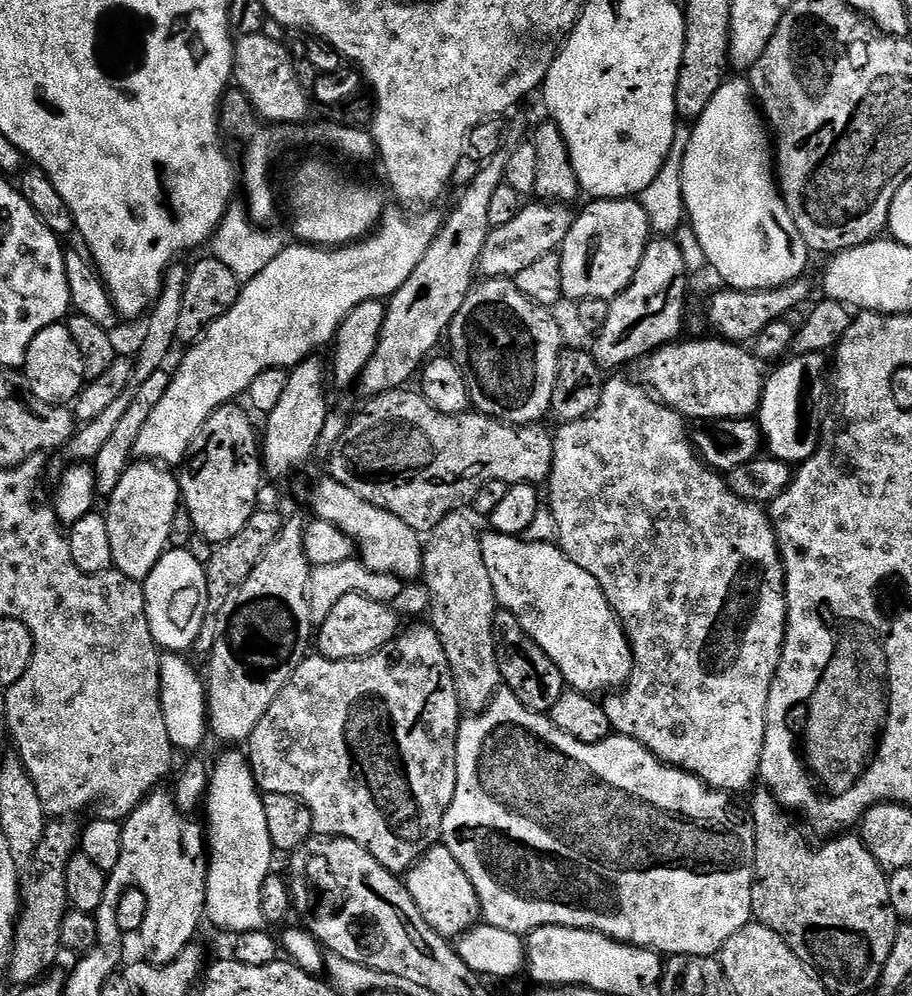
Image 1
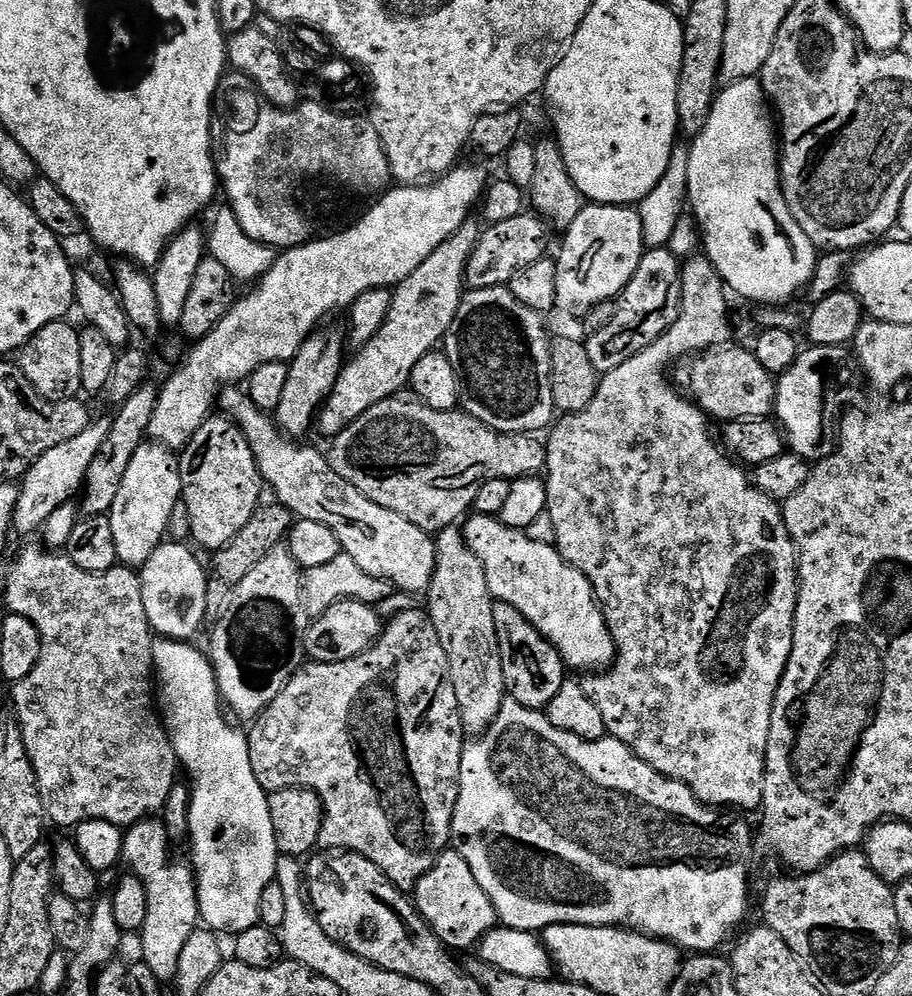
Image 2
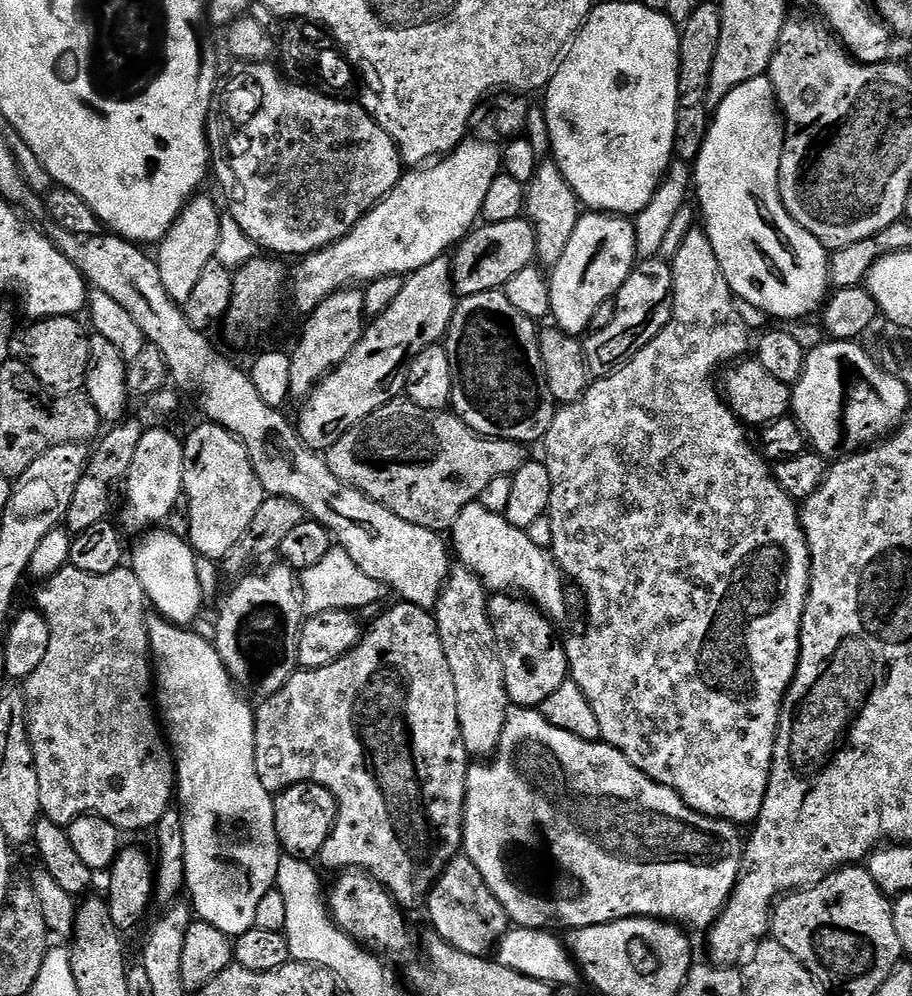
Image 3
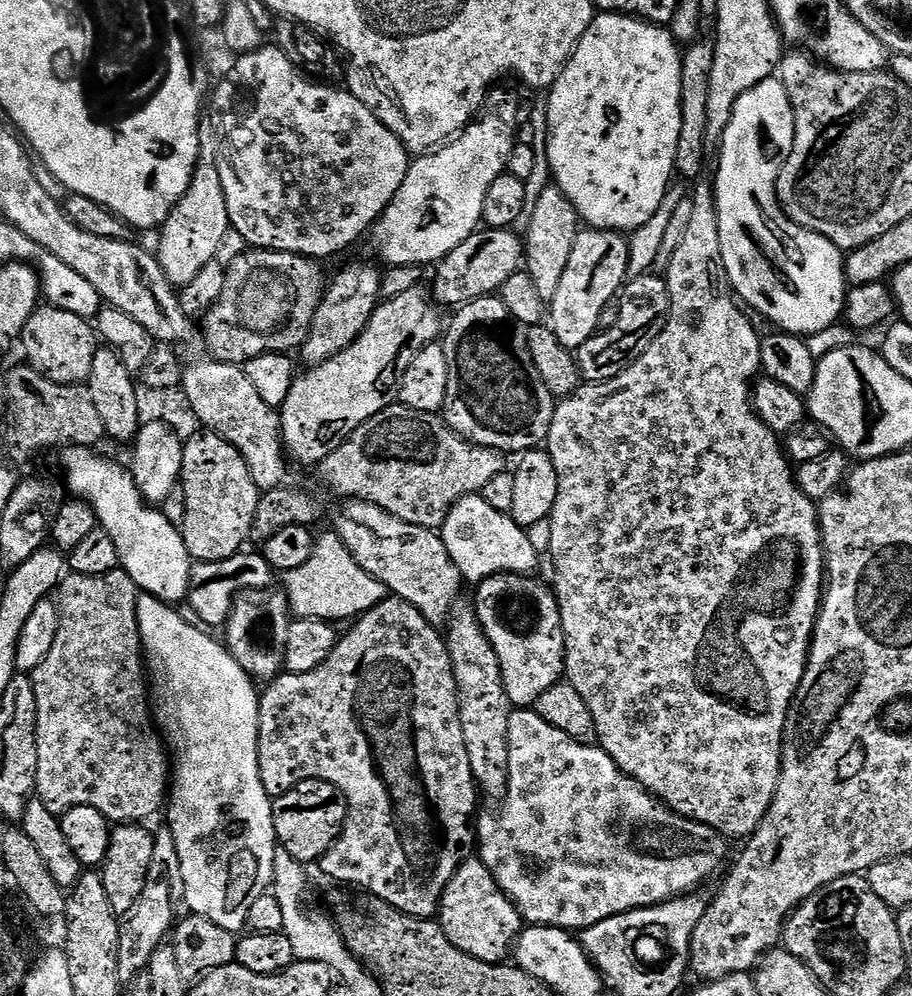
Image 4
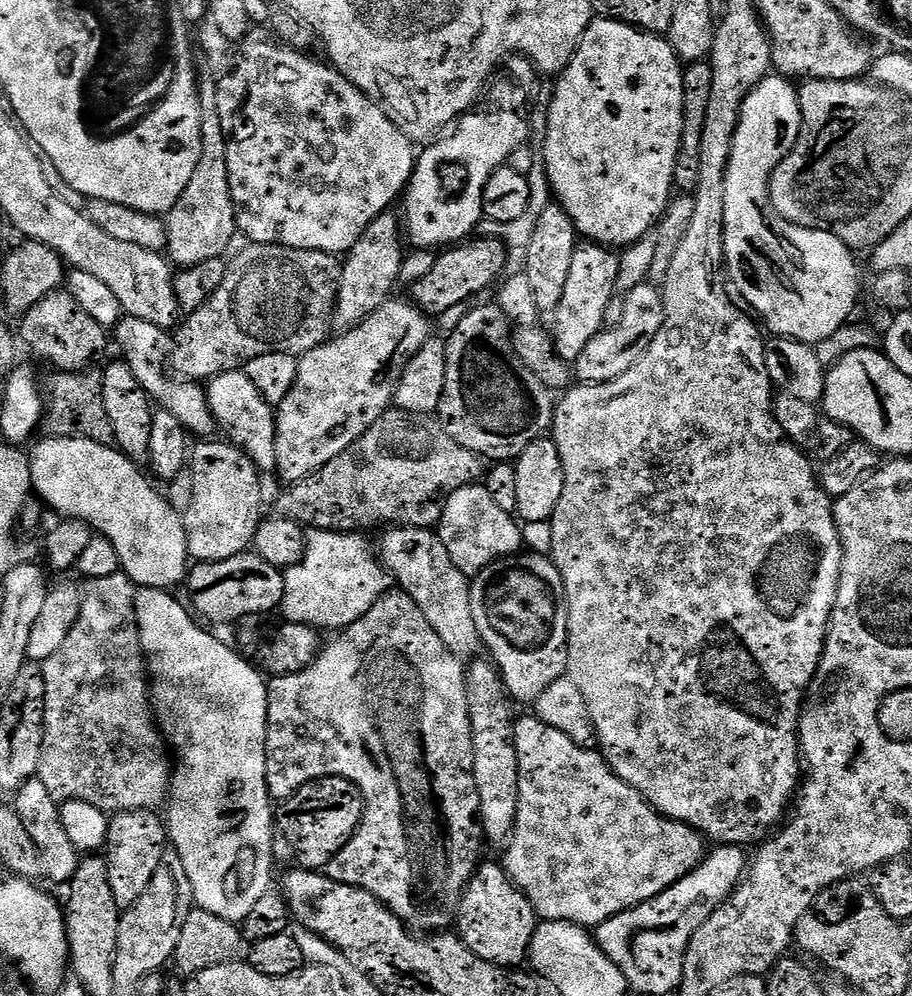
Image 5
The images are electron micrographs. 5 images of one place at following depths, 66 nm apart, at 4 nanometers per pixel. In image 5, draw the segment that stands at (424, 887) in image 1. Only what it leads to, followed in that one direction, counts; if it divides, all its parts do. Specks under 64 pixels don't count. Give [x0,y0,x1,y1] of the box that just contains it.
[455,863,538,970]

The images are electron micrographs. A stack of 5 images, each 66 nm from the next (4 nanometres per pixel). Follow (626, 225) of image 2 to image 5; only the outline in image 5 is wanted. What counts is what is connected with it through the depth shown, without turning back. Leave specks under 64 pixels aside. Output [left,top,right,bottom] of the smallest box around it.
[554,242,620,362]

